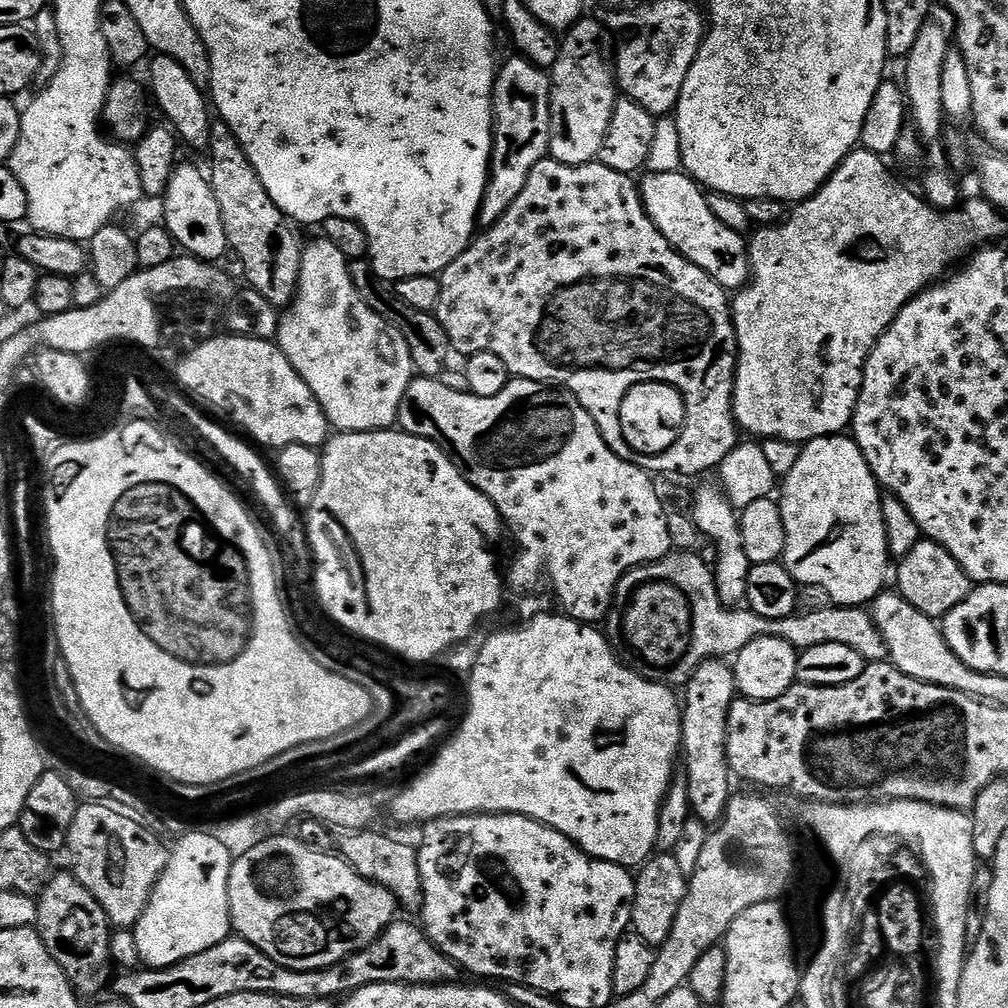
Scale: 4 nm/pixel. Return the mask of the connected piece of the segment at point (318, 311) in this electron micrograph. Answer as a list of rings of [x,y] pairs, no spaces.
[[[317,238],[303,245],[296,294],[280,316],[275,343],[298,370],[302,382],[314,390],[314,398],[318,398],[336,432],[382,432],[397,423],[400,403],[414,378],[410,346],[406,346],[406,338],[397,328],[366,306],[352,281],[349,263],[342,250],[329,240]]]

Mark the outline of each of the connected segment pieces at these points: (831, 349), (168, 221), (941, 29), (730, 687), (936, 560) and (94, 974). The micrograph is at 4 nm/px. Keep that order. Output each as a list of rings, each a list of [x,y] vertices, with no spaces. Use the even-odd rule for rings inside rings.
[[[863,146],[857,147],[837,165],[832,176],[817,192],[808,199],[799,201],[793,207],[796,209],[793,212],[791,209],[787,213],[783,222],[757,227],[756,233],[755,231],[751,233],[752,240],[750,236],[747,241],[750,279],[731,297],[730,307],[732,325],[736,331],[737,351],[736,378],[732,381],[732,414],[736,418],[737,425],[743,431],[745,428],[749,432],[747,434],[749,437],[787,440],[791,444],[803,446],[810,440],[843,433],[852,423],[852,411],[856,409],[864,377],[864,364],[868,361],[868,356],[872,353],[876,341],[891,326],[897,314],[918,293],[937,283],[949,271],[948,264],[954,263],[955,260],[963,261],[977,246],[999,241],[996,239],[1004,232],[1005,217],[989,200],[965,199],[963,203],[951,210],[933,208],[923,195],[916,193],[915,196],[910,189],[904,188],[903,182],[884,163],[886,163],[885,157],[868,152]]]
[[[179,163],[162,193],[164,200],[163,225],[176,240],[177,245],[202,262],[218,262],[229,244],[222,222],[220,206],[212,192],[209,179],[192,164]]]
[[[937,6],[932,9],[925,20],[918,38],[914,38],[914,46],[908,51],[904,68],[902,87],[910,109],[910,120],[921,141],[936,140],[946,125],[944,107],[942,106],[942,66],[946,62],[946,54],[953,47],[952,31],[956,28],[957,15],[951,7]]]
[[[720,658],[702,661],[687,684],[683,685],[680,714],[682,772],[684,768],[683,775],[686,777],[688,797],[695,819],[719,822],[724,817],[729,798],[734,794],[734,777],[728,769],[726,758],[726,718],[737,696],[733,665]]]
[[[922,538],[910,550],[910,554],[899,557],[894,568],[895,587],[902,598],[914,606],[914,610],[922,610],[922,614],[933,618],[943,618],[954,606],[958,606],[972,591],[974,584],[969,580],[962,566],[958,566],[956,559],[940,544],[927,538]]]
[[[68,870],[53,873],[36,901],[38,908],[34,927],[50,956],[69,978],[74,991],[84,998],[100,993],[106,984],[105,965],[111,961],[112,927],[105,910]]]

